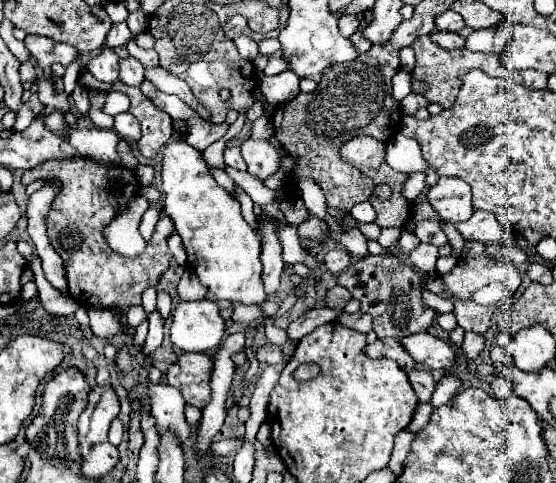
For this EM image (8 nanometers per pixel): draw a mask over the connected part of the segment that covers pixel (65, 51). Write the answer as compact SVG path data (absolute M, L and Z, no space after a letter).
M27 34L23 44L25 44L25 48L29 50L29 54L33 56L33 60L37 62L39 68L47 68L53 62L69 66L73 60L79 58L79 52L73 46L61 44L61 42L55 42L51 38L43 38L43 36L37 36L37 34Z

